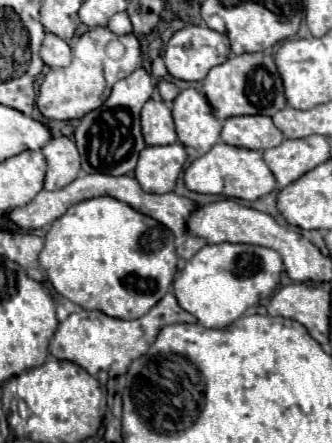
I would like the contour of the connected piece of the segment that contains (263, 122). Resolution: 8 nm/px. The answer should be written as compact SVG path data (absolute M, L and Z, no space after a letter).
M246 115L246 117L226 119L220 139L226 145L244 147L252 151L278 147L284 141L280 129L276 129L272 119L264 115Z

